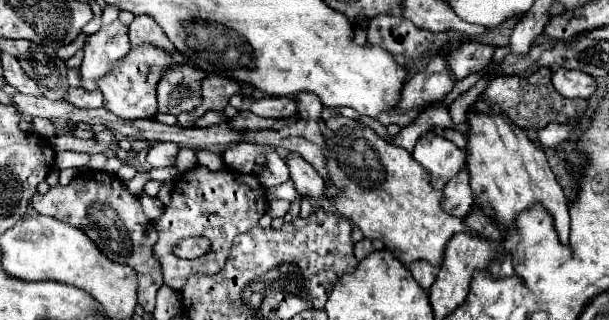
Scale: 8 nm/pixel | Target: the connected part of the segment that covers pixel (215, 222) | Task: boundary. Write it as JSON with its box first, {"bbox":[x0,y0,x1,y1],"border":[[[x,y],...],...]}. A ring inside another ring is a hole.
{"bbox":[154,165,266,291],"border":[[[196,165],[192,171],[180,175],[172,189],[170,205],[164,207],[164,213],[156,221],[160,239],[154,247],[154,253],[162,265],[164,283],[178,291],[182,289],[190,273],[204,273],[204,275],[218,273],[228,259],[234,237],[258,225],[258,219],[262,217],[264,209],[266,209],[266,195],[262,183],[252,173],[250,175],[236,173],[226,165],[218,171],[210,171],[204,165]],[[184,237],[208,237],[212,243],[210,253],[192,261],[176,257],[172,247],[176,245],[178,239]]]}

